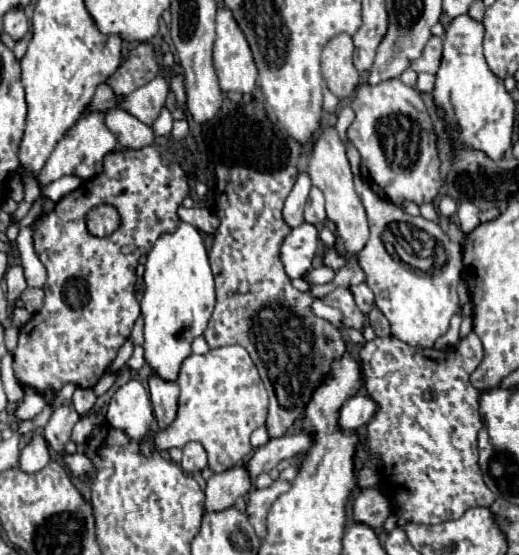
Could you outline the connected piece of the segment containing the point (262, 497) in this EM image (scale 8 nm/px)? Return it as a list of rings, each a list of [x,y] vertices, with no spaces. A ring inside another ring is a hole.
[[[277,479],[273,481],[269,487],[265,489],[255,489],[251,491],[249,495],[249,503],[247,503],[247,515],[249,515],[249,521],[251,525],[255,527],[255,533],[257,537],[265,537],[267,535],[267,525],[265,525],[265,519],[267,519],[267,513],[271,509],[271,505],[275,503],[275,499],[283,493],[287,493],[291,487],[289,481],[283,481],[283,479]]]

